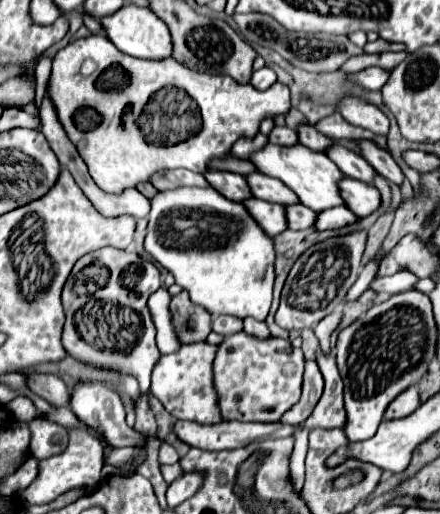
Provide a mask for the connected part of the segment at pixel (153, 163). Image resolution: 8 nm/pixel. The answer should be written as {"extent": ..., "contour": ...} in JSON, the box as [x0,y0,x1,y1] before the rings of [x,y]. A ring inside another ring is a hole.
{"extent":[47,35,291,193],"contour":[[[89,35],[85,39],[77,39],[69,43],[67,47],[63,47],[53,57],[53,71],[51,71],[47,95],[51,103],[55,103],[55,111],[59,113],[59,123],[63,123],[67,137],[71,139],[71,143],[75,143],[79,155],[87,163],[93,181],[107,193],[121,193],[127,187],[135,187],[139,181],[147,181],[155,171],[161,171],[161,169],[185,167],[195,173],[205,173],[207,163],[215,157],[223,157],[241,135],[253,137],[259,131],[259,123],[263,117],[275,117],[291,109],[289,89],[281,83],[275,83],[267,91],[257,91],[249,83],[239,85],[231,81],[229,77],[191,71],[183,67],[181,63],[177,63],[173,57],[135,59],[135,57],[123,55],[111,41],[105,39],[105,35]],[[85,59],[95,59],[97,63],[97,73],[93,73],[91,77],[83,77],[79,73],[79,67]],[[113,65],[119,65],[123,69],[127,83],[125,85],[111,83],[107,87],[101,87],[101,83],[95,83],[97,77]],[[161,87],[179,87],[197,101],[199,111],[201,111],[201,131],[193,133],[189,129],[185,131],[185,127],[179,131],[161,129],[165,127],[161,123],[167,123],[167,119],[163,121],[163,115],[159,113],[159,105],[155,105],[151,113],[145,113],[145,121],[139,123],[141,129],[149,127],[145,131],[147,135],[147,141],[145,141],[145,135],[137,127],[137,119],[143,111],[143,105]],[[85,105],[91,105],[103,117],[101,127],[87,133],[79,131],[73,123],[73,113]],[[125,109],[129,109],[127,123],[123,121]],[[165,133],[167,133],[167,143],[171,143],[171,147],[155,147],[155,145],[163,145]]]}

